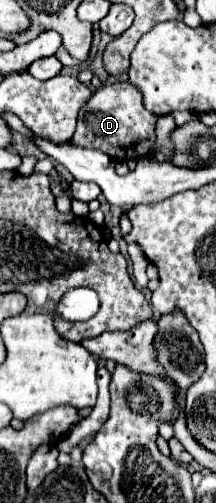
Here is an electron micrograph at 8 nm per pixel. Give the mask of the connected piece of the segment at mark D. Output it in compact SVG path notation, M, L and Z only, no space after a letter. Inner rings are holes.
M113 82L103 84L93 92L87 104L79 110L77 128L73 134L73 142L77 146L97 148L117 160L127 158L145 158L153 152L155 144L155 122L157 116L149 114L141 102L141 94L129 86L129 82Z

